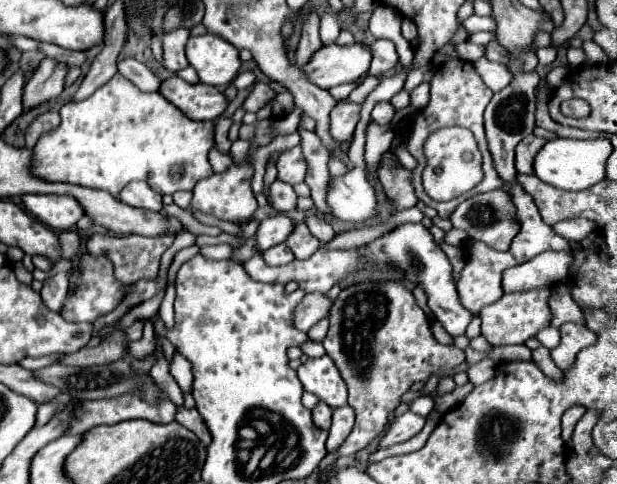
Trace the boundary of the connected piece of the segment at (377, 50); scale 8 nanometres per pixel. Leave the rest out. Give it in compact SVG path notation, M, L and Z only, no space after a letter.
M377 39L375 43L369 45L369 51L373 55L371 59L371 67L369 67L369 73L371 75L383 75L387 71L391 71L397 63L397 53L395 53L395 45L393 41L389 39Z

